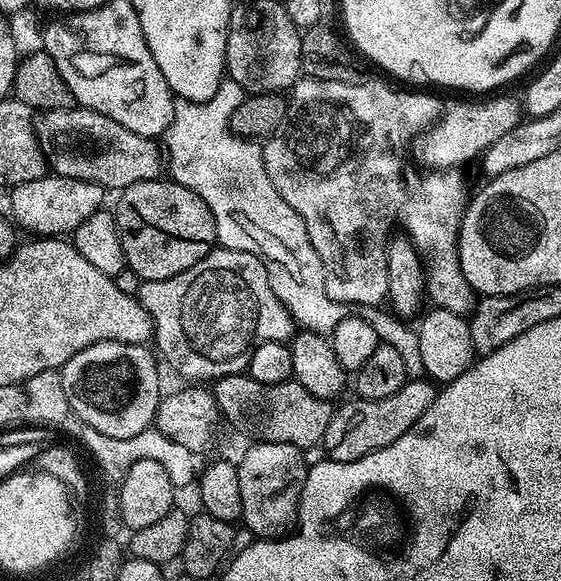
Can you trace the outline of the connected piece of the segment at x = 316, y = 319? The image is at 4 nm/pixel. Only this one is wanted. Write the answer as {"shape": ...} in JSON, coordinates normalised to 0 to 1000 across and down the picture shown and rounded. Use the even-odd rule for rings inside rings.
{"shape":[[[401,136],[374,170],[316,170],[310,205],[289,238],[298,296],[307,296],[305,310],[346,329],[371,351],[381,370],[387,417],[398,427],[439,432],[471,451],[481,494],[513,530],[522,554],[551,573],[588,577],[617,549],[615,534],[604,528],[604,518],[581,508],[578,454],[560,432],[560,418],[553,418],[545,384],[481,315],[469,255],[455,243],[419,236],[406,219],[410,198],[437,165],[424,141]]]}

